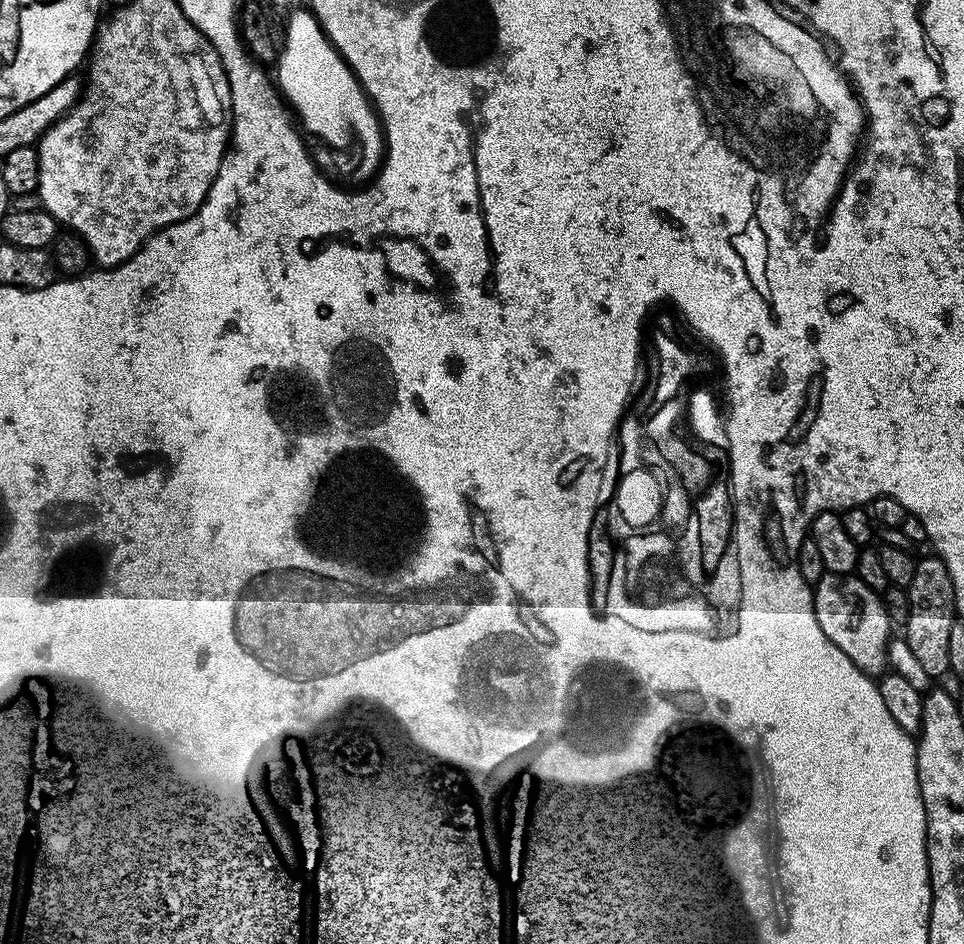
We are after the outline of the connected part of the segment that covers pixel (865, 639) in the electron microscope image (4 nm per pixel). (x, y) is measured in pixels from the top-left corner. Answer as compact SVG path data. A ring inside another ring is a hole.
M825 574L814 585L812 605L822 626L822 634L858 666L866 675L879 678L888 668L888 641L893 639L894 625L884 609L883 599L871 592L861 580L848 576Z

